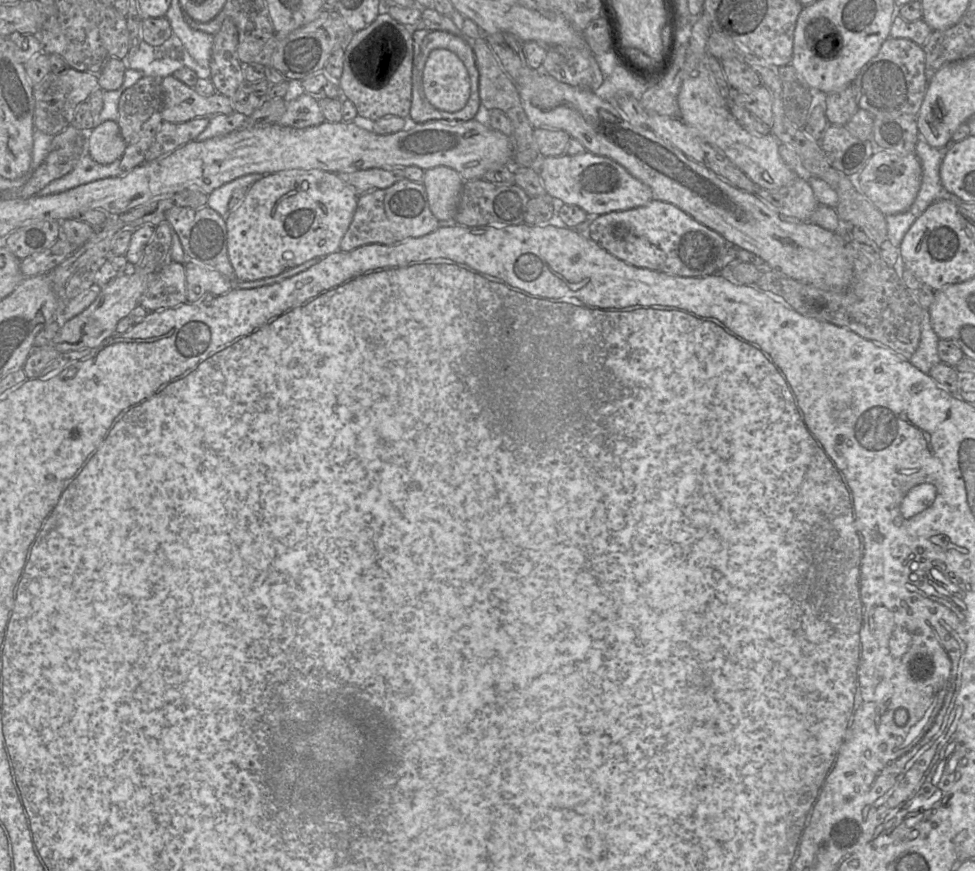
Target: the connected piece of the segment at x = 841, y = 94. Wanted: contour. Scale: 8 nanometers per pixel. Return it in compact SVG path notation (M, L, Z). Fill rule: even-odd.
M853 82L850 86L827 94L825 100L825 115L829 125L846 126L858 109L857 98L853 89Z

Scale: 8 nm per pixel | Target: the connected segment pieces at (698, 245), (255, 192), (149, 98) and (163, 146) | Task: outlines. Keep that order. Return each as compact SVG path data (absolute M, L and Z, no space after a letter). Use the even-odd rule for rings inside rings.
M656 199L641 207L597 216L590 226L590 238L625 263L683 277L719 274L721 260L731 245L722 235L699 223L677 206Z
M294 169L263 176L225 219L227 253L235 279L256 281L277 276L315 257L340 251L358 196L336 173L323 170Z
M143 76L120 96L117 124L127 145L138 139L144 122L153 113L161 111L163 106L162 79L158 76Z
M200 117L182 123L163 121L145 155L145 161L161 158L182 145L195 141L197 136L206 129L210 118Z

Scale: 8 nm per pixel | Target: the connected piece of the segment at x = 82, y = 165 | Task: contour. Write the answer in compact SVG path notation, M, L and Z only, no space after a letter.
M83 149L74 168L68 174L49 183L37 195L58 194L99 179L125 174L120 171L119 164L120 160L106 165L99 164L90 157L88 150Z

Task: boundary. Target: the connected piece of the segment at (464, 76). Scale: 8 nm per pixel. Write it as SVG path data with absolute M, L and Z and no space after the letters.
M447 49L433 50L423 70L423 90L438 110L458 112L470 97L471 81L461 59Z

